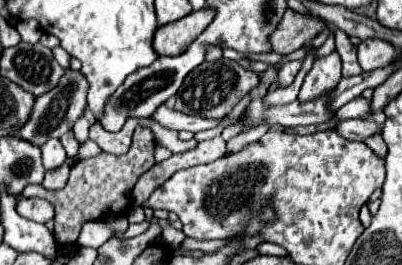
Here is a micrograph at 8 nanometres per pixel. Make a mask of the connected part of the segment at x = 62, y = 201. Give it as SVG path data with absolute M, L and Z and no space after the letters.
M136 128L132 146L126 154L114 156L102 152L96 158L78 160L70 170L70 180L62 190L46 190L42 184L26 186L22 190L22 198L44 198L56 208L56 230L54 240L58 246L74 246L84 222L100 220L102 216L124 216L130 210L132 188L140 174L154 166L154 134L150 128Z

